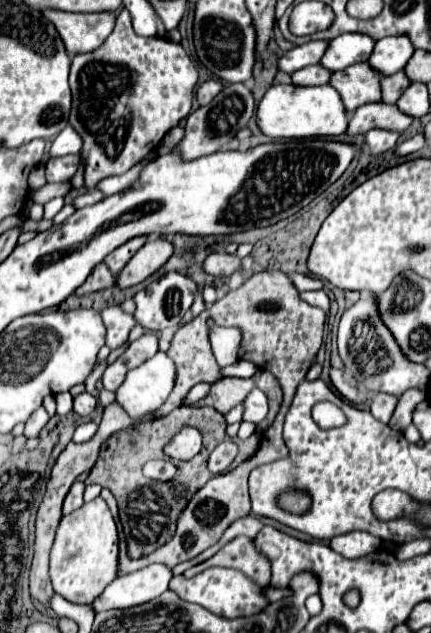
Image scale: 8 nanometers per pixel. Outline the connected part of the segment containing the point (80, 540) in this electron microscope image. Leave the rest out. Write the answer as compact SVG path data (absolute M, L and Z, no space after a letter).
M101 497L85 503L81 509L65 515L57 529L51 549L49 575L55 593L71 603L93 603L101 591L119 577L119 539L115 521Z

